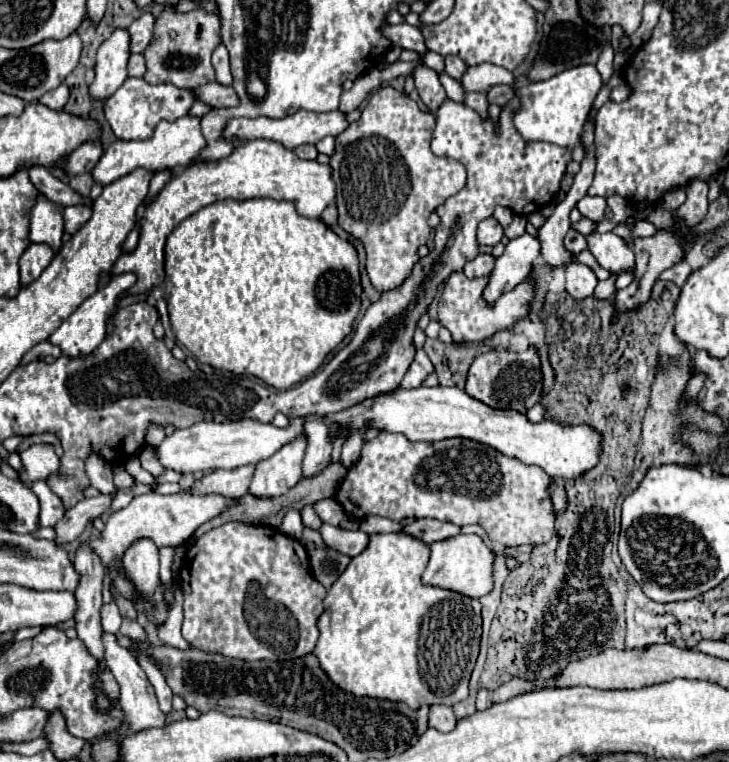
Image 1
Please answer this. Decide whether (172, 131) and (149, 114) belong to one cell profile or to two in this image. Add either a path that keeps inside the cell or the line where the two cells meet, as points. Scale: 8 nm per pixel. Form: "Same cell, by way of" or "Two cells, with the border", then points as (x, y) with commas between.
Two cells, with the border (118, 140), (147, 140), (154, 135), (155, 129), (161, 121), (176, 121), (179, 117), (187, 115)

